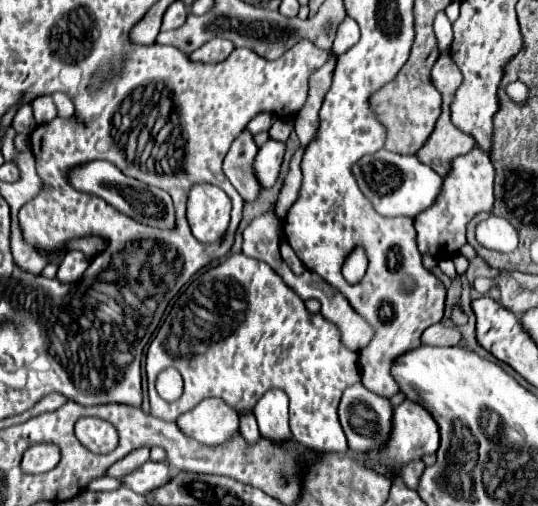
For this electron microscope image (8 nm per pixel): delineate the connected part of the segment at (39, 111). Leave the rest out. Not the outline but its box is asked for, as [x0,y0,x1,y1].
[32,95,58,125]

